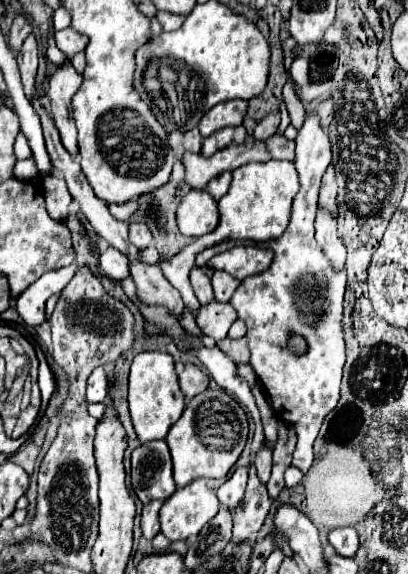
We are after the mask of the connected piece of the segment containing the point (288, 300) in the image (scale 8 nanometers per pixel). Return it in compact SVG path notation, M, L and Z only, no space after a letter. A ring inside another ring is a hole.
M312 113L306 117L296 137L294 165L300 175L300 191L292 201L290 225L282 237L274 239L274 261L270 269L244 279L229 301L248 327L246 341L252 353L250 365L256 371L264 391L268 393L274 413L296 429L298 443L292 465L302 473L306 473L314 461L312 443L318 437L324 417L336 407L340 399L342 367L346 361L340 323L346 273L330 271L330 265L326 263L314 239L320 179L330 165L330 157L332 153L328 133L320 127L320 119ZM312 291L322 291L320 309L316 307L316 297ZM292 331L300 333L308 341L308 351L300 357L292 355L286 347L288 333Z

